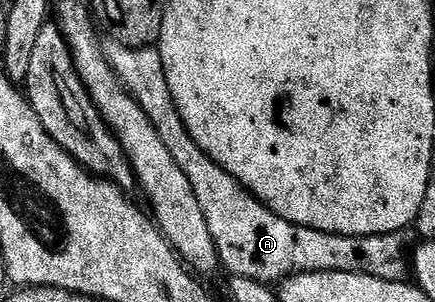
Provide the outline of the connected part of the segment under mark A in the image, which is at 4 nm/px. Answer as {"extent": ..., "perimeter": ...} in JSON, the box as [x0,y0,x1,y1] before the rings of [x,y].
{"extent":[105,40,409,284],"perimeter":[[[114,40],[108,43],[105,46],[107,63],[123,83],[123,89],[135,97],[137,104],[141,104],[149,116],[157,136],[165,140],[169,156],[173,156],[181,172],[189,176],[189,184],[193,184],[193,196],[197,196],[197,204],[201,204],[201,212],[205,212],[205,224],[209,224],[219,261],[222,269],[228,270],[228,275],[268,284],[279,284],[293,274],[307,272],[353,272],[390,282],[401,282],[408,277],[409,262],[403,259],[402,233],[337,236],[329,232],[317,232],[277,216],[269,207],[257,201],[243,185],[233,180],[233,176],[229,176],[229,172],[225,172],[225,168],[201,152],[193,136],[189,136],[173,104],[158,49],[134,50]]]}

